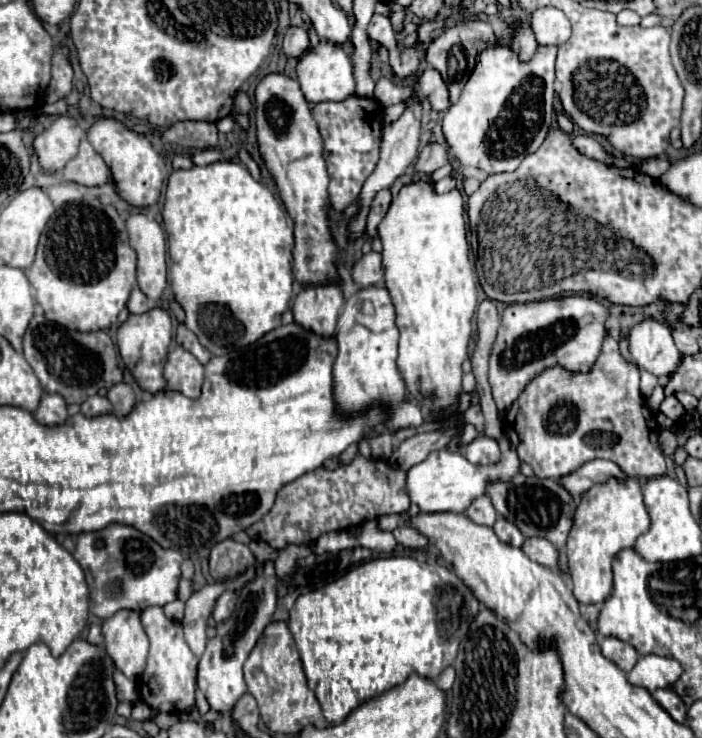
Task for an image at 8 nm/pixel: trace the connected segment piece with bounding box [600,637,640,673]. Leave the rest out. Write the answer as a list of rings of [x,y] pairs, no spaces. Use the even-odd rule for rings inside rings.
[[[606,637],[600,647],[602,647],[602,655],[612,663],[616,663],[624,673],[628,673],[640,659],[638,651],[630,643],[624,643],[616,637]]]

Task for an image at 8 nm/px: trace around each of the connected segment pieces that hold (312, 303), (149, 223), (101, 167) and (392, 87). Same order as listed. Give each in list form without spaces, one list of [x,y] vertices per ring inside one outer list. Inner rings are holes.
[[[322,285],[322,287],[306,287],[298,293],[292,313],[294,321],[316,333],[318,337],[330,339],[334,337],[338,313],[344,307],[342,287],[338,285]]]
[[[130,215],[126,221],[130,245],[138,253],[138,287],[150,301],[160,301],[166,289],[166,237],[162,227],[146,215]]]
[[[82,139],[78,155],[64,167],[62,171],[64,181],[72,181],[78,185],[94,187],[94,185],[104,185],[110,181],[110,171],[102,157],[94,151],[88,139]]]
[[[378,79],[376,89],[374,89],[374,99],[386,107],[386,105],[394,105],[400,103],[400,99],[404,99],[404,87],[398,87],[396,83],[392,83],[390,79]]]

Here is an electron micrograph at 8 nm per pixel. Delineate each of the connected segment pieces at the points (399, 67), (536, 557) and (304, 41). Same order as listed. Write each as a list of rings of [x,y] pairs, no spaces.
[[[410,47],[410,49],[404,49],[400,53],[394,53],[390,67],[392,67],[396,77],[408,79],[408,77],[418,75],[422,59],[424,59],[424,51],[420,47]]]
[[[542,537],[526,539],[526,543],[522,545],[522,551],[532,561],[536,561],[548,569],[558,569],[558,549],[554,545],[550,545],[550,541],[546,541]]]
[[[288,29],[284,37],[284,53],[286,57],[300,57],[308,47],[308,35],[304,31],[292,31]]]

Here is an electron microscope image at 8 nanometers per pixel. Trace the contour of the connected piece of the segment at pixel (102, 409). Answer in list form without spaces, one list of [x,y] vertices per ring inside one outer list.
[[[94,395],[94,397],[88,397],[82,405],[80,405],[80,411],[86,415],[86,417],[96,417],[96,415],[102,415],[102,413],[112,413],[112,403],[102,397],[102,395]]]

